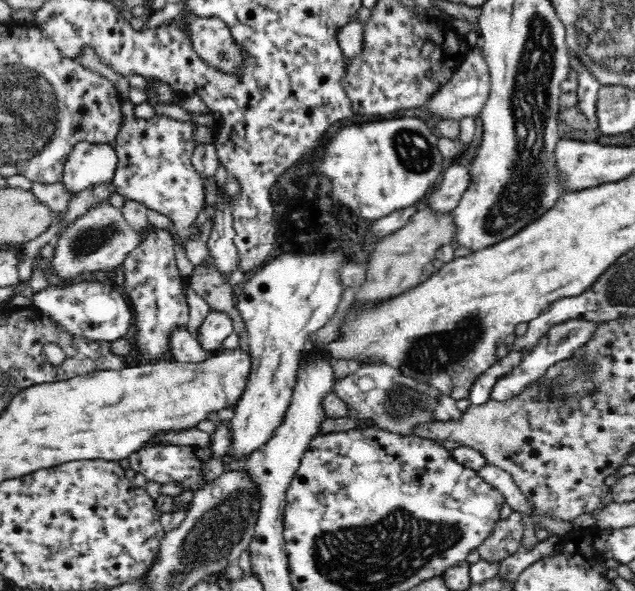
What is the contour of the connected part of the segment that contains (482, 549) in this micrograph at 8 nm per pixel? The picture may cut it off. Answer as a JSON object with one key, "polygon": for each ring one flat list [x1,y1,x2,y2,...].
{"polygon":[[512,511,508,518,498,522,494,533,478,548,481,560,498,565,522,548,523,535,522,518]]}

